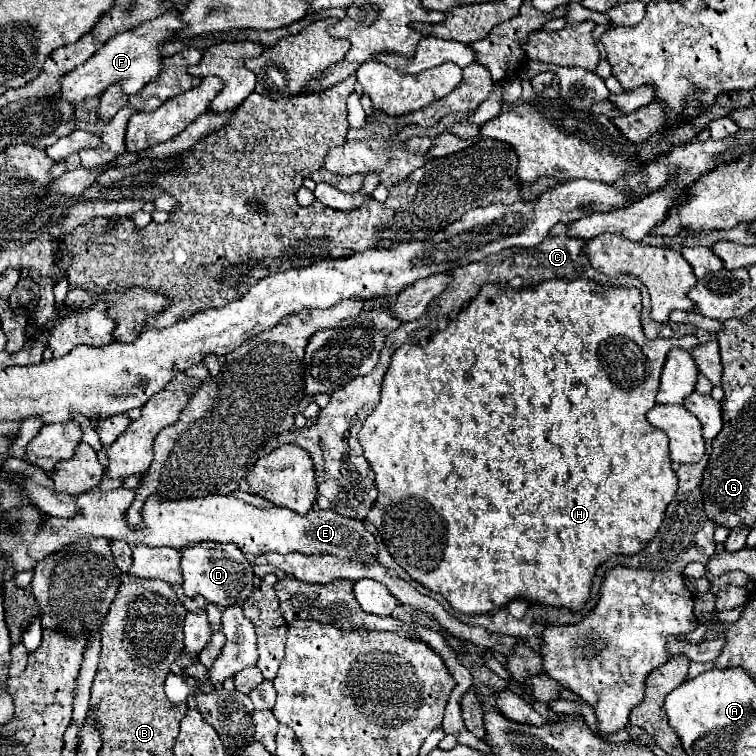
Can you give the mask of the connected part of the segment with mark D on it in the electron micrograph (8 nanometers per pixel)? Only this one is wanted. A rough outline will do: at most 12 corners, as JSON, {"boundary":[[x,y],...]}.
{"boundary":[[233,543],[181,550],[185,594],[227,608],[253,592]]}

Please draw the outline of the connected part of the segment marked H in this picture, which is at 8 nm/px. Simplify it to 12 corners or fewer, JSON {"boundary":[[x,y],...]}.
{"boundary":[[487,284],[359,432],[459,614],[583,610],[675,498],[637,288]]}

